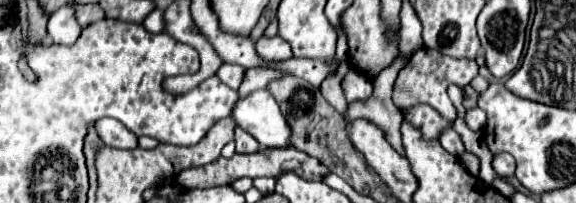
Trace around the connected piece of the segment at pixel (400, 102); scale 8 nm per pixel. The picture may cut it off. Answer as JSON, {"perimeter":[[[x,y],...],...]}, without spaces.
{"perimeter":[[[423,47],[413,53],[407,67],[401,69],[393,89],[392,99],[395,105],[402,108],[413,107],[419,103],[429,103],[435,107],[445,119],[455,119],[455,107],[447,95],[447,85],[457,83],[459,87],[467,85],[477,75],[477,63],[471,59],[449,59],[447,55],[441,55],[439,51],[433,51],[429,47]]]}

